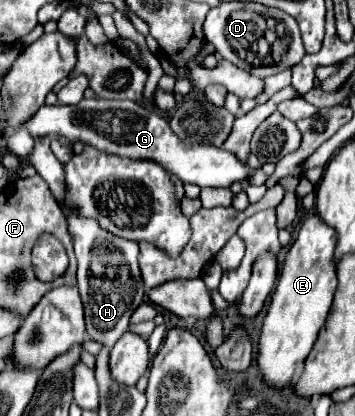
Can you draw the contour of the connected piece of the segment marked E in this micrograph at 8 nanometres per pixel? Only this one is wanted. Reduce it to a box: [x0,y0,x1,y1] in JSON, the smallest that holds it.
[258,212,338,388]

